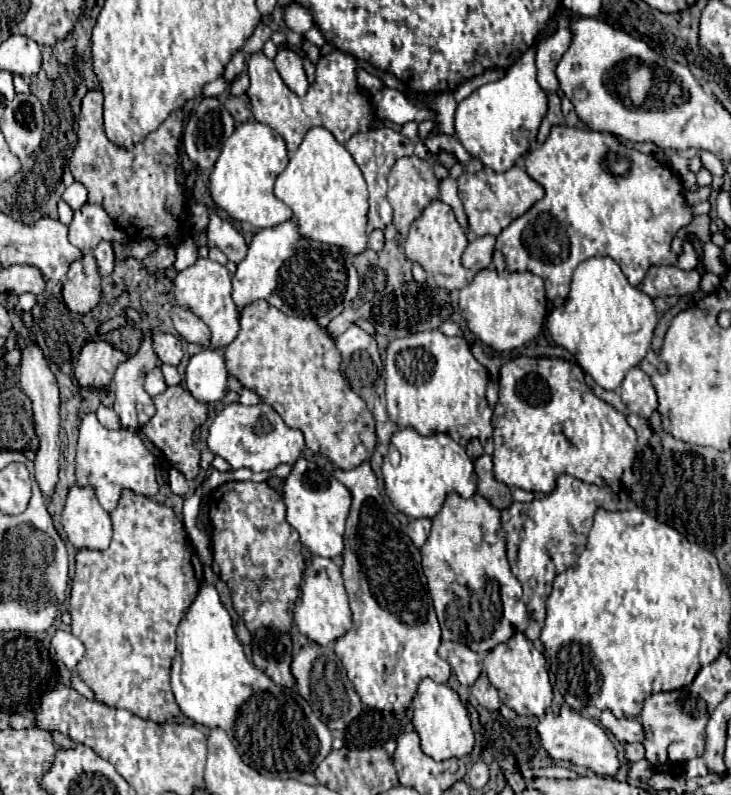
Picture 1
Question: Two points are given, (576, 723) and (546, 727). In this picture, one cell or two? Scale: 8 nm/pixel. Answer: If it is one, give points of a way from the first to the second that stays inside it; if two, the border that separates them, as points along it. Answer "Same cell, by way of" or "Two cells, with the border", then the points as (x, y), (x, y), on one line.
Same cell, by way of (561, 723)

